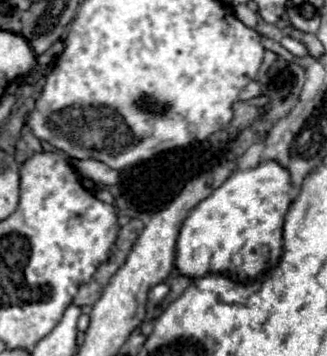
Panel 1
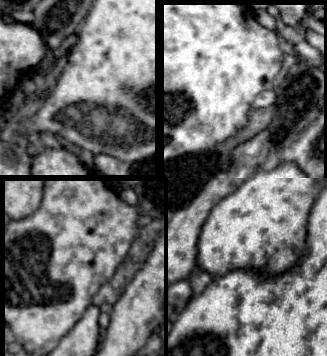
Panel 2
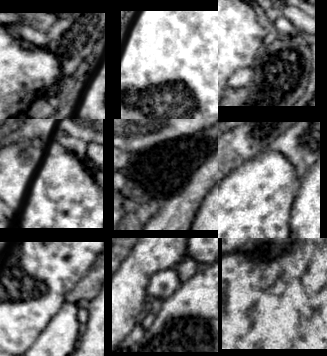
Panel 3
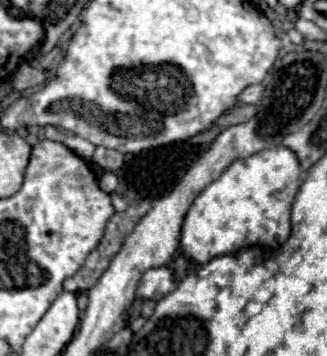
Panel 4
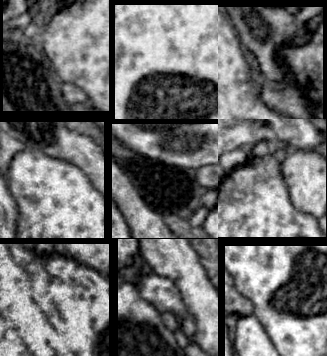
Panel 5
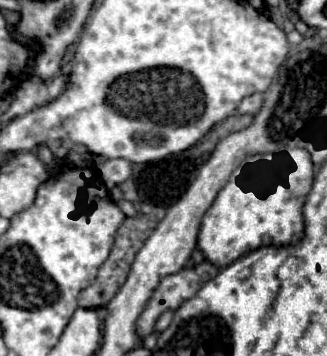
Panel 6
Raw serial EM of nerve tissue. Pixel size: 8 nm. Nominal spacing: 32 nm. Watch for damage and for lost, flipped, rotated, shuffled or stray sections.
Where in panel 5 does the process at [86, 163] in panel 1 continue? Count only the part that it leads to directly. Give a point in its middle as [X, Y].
[212, 177]

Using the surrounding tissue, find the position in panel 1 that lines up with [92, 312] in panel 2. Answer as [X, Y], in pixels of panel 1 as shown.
[71, 313]

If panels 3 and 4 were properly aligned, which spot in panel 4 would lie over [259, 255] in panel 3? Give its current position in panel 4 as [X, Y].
[247, 262]

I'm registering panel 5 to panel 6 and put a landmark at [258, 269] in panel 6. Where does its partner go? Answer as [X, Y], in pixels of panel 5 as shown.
[68, 275]

